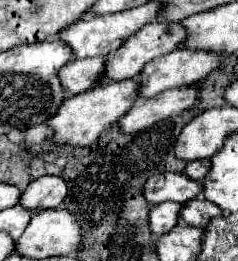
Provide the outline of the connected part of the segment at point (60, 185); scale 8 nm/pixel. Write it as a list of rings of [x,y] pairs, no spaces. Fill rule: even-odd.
[[[44,175],[28,183],[22,191],[18,205],[28,211],[42,211],[42,209],[56,209],[62,205],[66,197],[66,183],[62,177]]]

